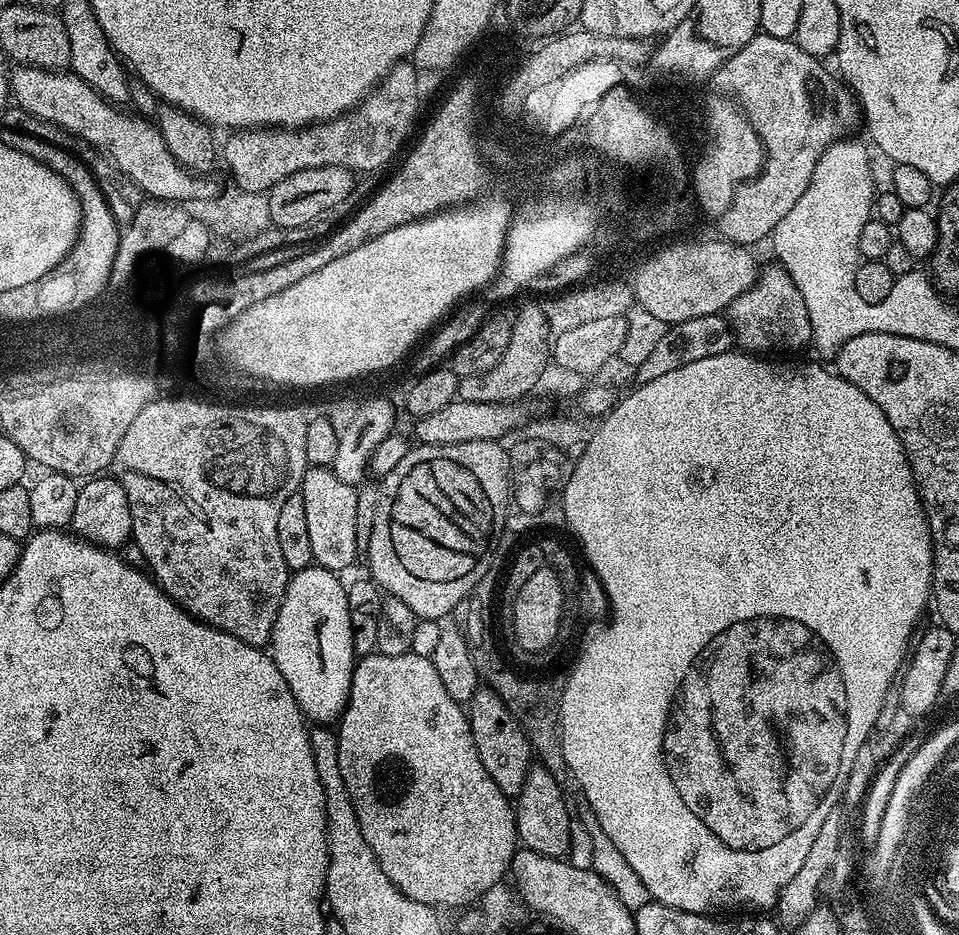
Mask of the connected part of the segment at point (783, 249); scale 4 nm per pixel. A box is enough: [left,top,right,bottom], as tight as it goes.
[770,138,908,358]

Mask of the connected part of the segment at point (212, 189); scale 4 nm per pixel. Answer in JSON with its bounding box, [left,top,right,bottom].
[10,67,218,202]

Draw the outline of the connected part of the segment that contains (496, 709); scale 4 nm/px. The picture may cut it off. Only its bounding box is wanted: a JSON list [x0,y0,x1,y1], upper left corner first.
[466,686,534,798]

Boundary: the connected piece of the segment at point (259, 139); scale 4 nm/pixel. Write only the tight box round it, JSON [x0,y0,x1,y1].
[222,63,416,194]

